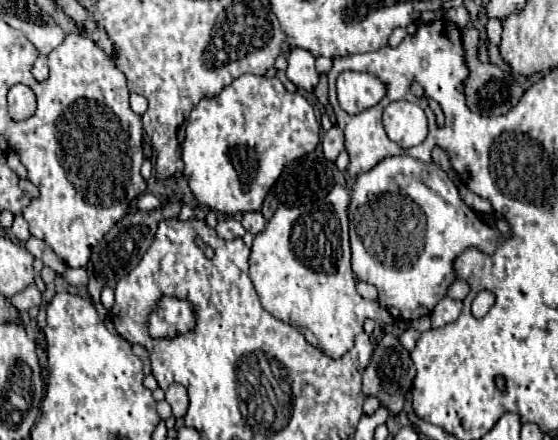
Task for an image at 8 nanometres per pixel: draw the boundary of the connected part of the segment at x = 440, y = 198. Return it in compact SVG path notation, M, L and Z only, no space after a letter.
M409 155L387 157L371 171L357 177L349 205L351 267L357 279L373 283L379 291L379 303L397 317L397 321L415 321L431 315L433 307L447 295L449 285L457 279L453 263L469 247L485 255L497 249L499 233L486 225L459 197L457 185L435 163L423 163Z

